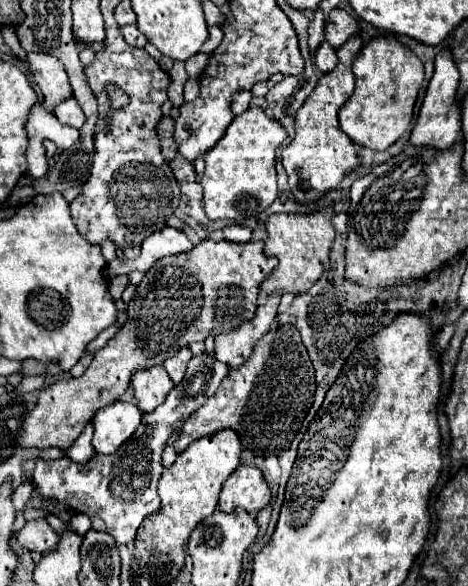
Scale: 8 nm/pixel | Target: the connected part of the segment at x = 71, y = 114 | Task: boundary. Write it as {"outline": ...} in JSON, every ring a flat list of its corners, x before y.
{"outline":[[68,98,64,102,60,102,56,108,54,108,54,114,60,122,68,124,68,126,74,126,74,128,82,128,82,124,86,122,84,118,84,112,82,108,78,106,78,102,74,98]]}

